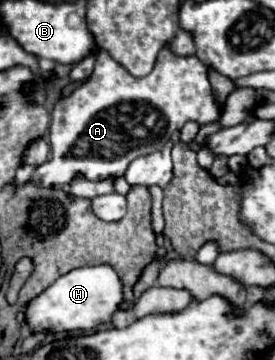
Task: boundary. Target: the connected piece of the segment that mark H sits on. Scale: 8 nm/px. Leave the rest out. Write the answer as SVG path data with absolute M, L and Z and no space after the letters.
M85 266L77 268L59 280L55 280L47 290L35 296L25 308L25 322L31 332L57 334L71 330L93 330L99 324L109 324L115 310L123 300L123 286L117 272L111 266Z

